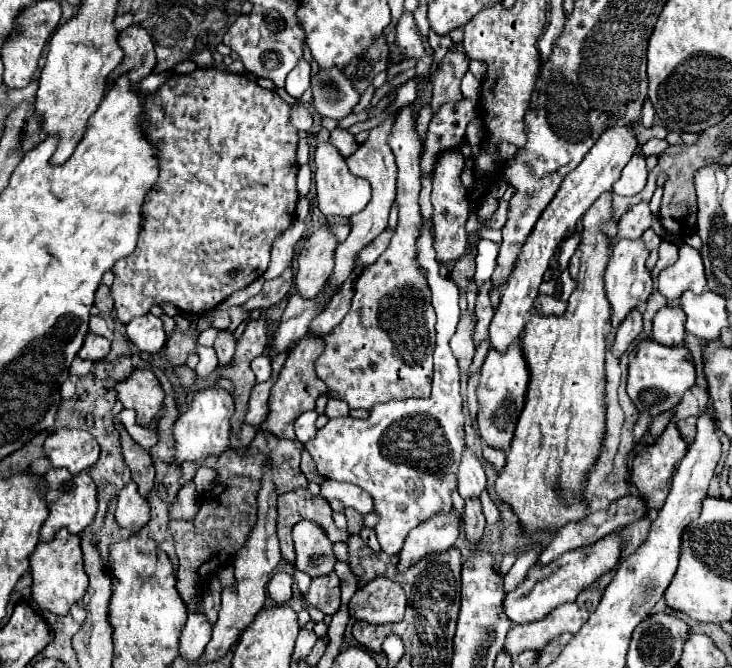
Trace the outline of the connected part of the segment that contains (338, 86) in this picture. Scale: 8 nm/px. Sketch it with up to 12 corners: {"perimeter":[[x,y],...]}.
{"perimeter":[[343,70],[311,78],[313,106],[321,118],[351,114],[359,94]]}

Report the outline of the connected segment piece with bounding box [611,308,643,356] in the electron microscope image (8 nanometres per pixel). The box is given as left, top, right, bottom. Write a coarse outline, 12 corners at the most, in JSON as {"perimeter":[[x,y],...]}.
{"perimeter":[[635,308],[619,324],[611,352],[621,356],[641,334],[643,320]]}

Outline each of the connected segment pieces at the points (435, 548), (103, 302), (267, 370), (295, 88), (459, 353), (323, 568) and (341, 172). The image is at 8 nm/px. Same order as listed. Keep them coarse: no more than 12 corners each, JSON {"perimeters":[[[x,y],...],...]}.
{"perimeters":[[[439,514],[417,526],[399,552],[399,572],[445,552],[459,536],[459,516]],[[99,284],[95,310],[101,314],[113,310],[111,290]],[[267,354],[251,362],[257,382],[271,378],[271,360]],[[305,60],[287,76],[285,90],[301,98],[309,88],[311,66]],[[465,314],[451,338],[463,376],[475,354],[475,318]],[[317,522],[295,524],[295,566],[333,572],[333,542]],[[331,142],[317,144],[317,206],[351,216],[371,198]]]}

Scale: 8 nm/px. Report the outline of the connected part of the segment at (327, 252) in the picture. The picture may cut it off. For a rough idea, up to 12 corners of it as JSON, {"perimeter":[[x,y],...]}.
{"perimeter":[[327,224],[297,256],[297,290],[317,296],[335,266],[337,244]]}

